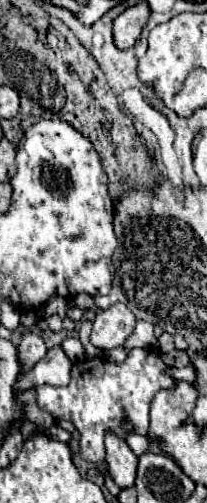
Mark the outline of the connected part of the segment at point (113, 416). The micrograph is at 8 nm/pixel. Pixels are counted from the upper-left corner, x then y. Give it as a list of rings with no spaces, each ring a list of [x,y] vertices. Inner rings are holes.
[[[132,349],[122,363],[112,363],[104,357],[84,359],[74,363],[70,373],[70,385],[52,387],[44,385],[38,391],[38,407],[50,413],[54,419],[70,421],[80,433],[80,457],[90,463],[104,463],[104,435],[112,431],[114,435],[126,439],[124,421],[130,421],[134,433],[148,437],[148,411],[154,395],[162,389],[174,389],[176,379],[170,377],[168,365],[164,363],[164,353],[158,349]]]

